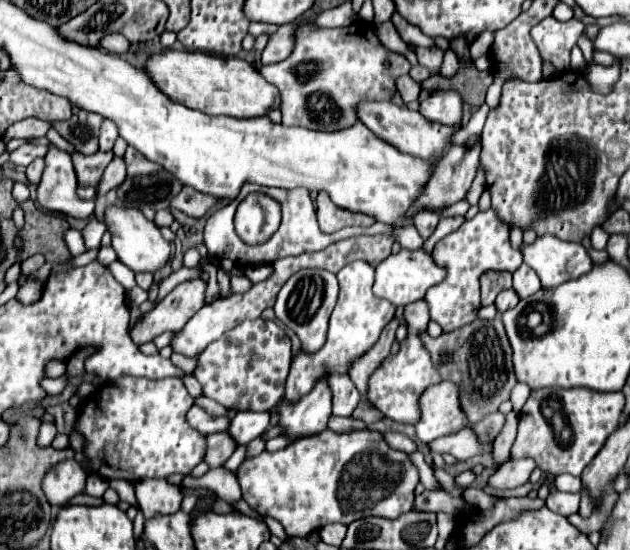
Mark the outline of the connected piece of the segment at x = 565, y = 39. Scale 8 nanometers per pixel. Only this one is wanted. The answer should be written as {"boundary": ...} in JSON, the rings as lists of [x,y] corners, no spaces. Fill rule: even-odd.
{"boundary":[[[549,16],[531,30],[531,36],[541,52],[541,58],[553,62],[553,66],[559,72],[567,72],[571,70],[569,66],[571,48],[577,44],[579,36],[583,34],[583,28],[585,26],[575,18],[559,22],[553,16]]]}

